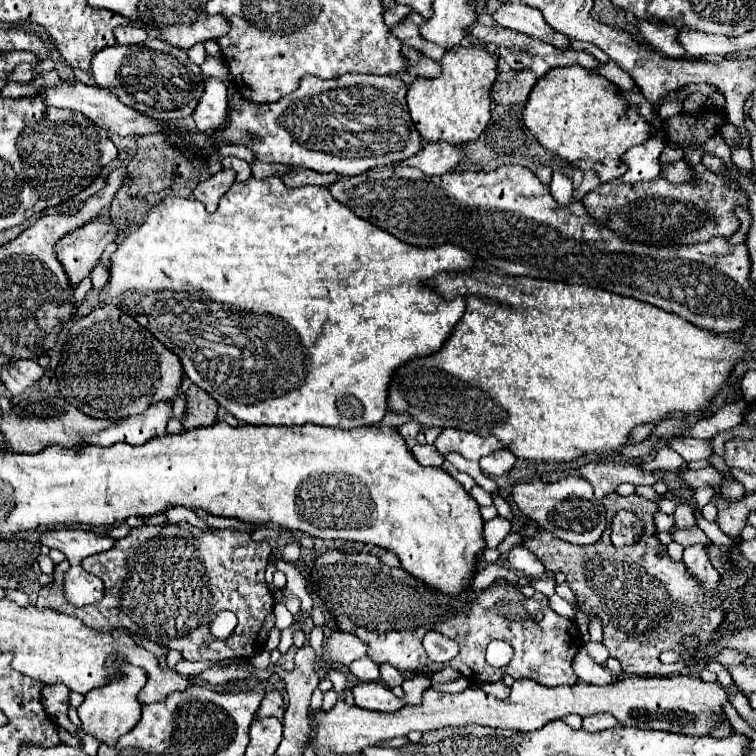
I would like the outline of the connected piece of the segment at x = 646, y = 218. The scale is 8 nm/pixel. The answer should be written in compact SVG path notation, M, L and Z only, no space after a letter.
M686 146L684 160L694 170L692 178L684 184L672 184L664 176L650 182L624 184L622 180L600 184L584 196L588 214L604 222L612 230L624 232L632 240L646 244L694 244L710 240L712 236L732 236L740 222L734 216L734 206L746 206L744 190L730 190L722 176L710 174L702 164L702 146Z

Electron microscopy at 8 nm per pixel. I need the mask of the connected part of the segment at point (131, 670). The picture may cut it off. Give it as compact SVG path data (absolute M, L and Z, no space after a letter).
M110 654L110 662L106 662L106 666L114 666L118 674L114 674L114 678L108 678L104 686L94 688L84 696L86 700L82 702L82 706L78 706L78 716L82 722L82 730L96 736L108 746L114 746L118 738L130 732L140 720L142 704L138 702L138 692L146 684L146 672L138 666L130 666L130 662L122 662L122 658L118 658L116 654Z

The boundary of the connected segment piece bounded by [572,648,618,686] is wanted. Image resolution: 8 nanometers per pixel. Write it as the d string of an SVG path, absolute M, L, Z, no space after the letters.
M584 648L576 654L576 658L574 658L574 662L572 662L572 668L574 668L576 676L578 676L582 682L586 682L586 684L606 686L606 684L618 682L618 676L614 676L608 668L596 664L596 662L586 654Z

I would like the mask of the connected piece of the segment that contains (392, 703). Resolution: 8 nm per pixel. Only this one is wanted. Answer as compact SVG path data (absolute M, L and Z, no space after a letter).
M358 682L352 688L354 702L366 710L380 710L380 712L396 712L404 706L404 700L396 698L384 682Z

